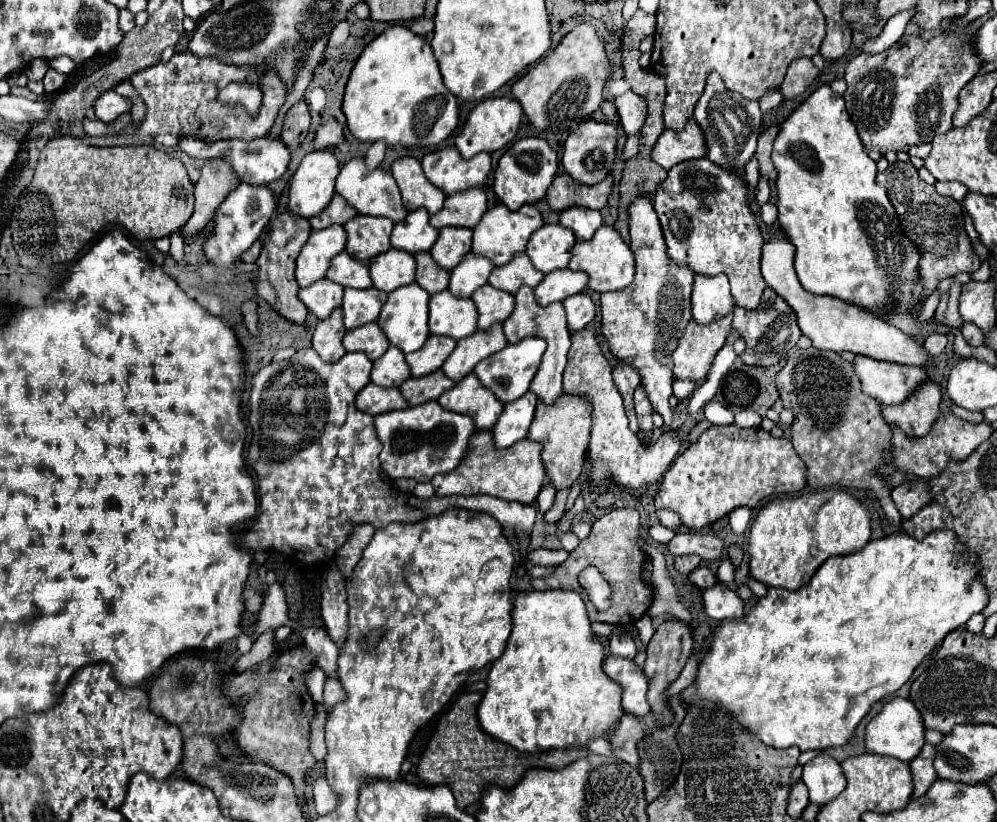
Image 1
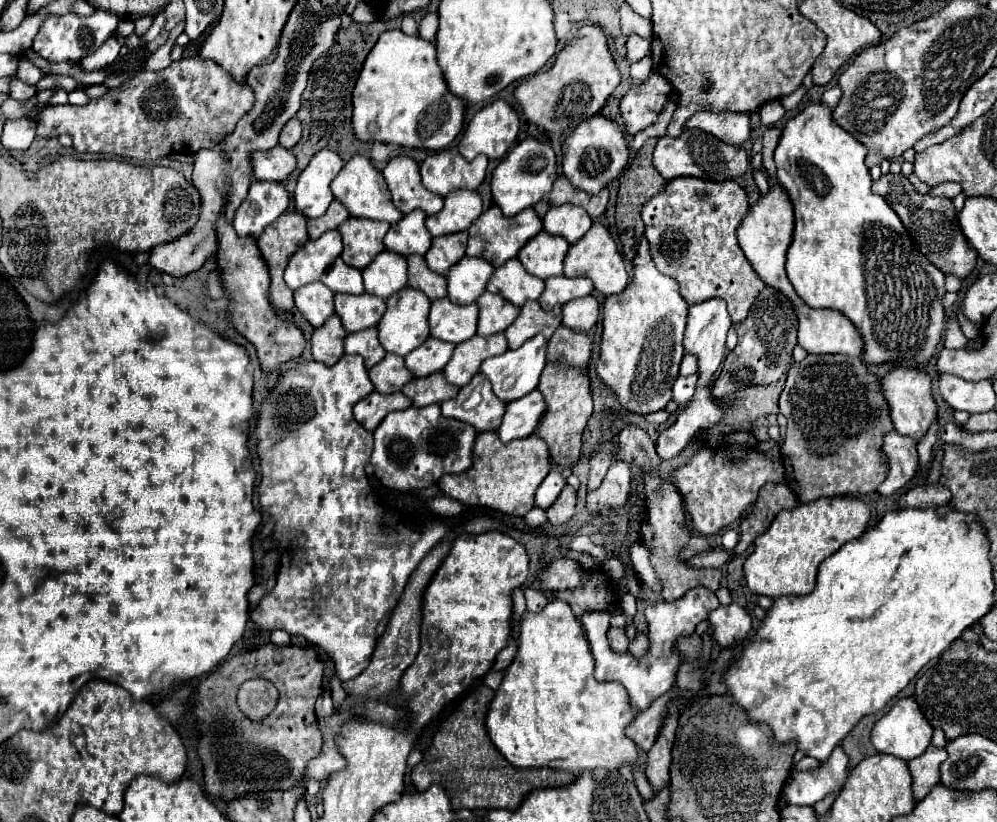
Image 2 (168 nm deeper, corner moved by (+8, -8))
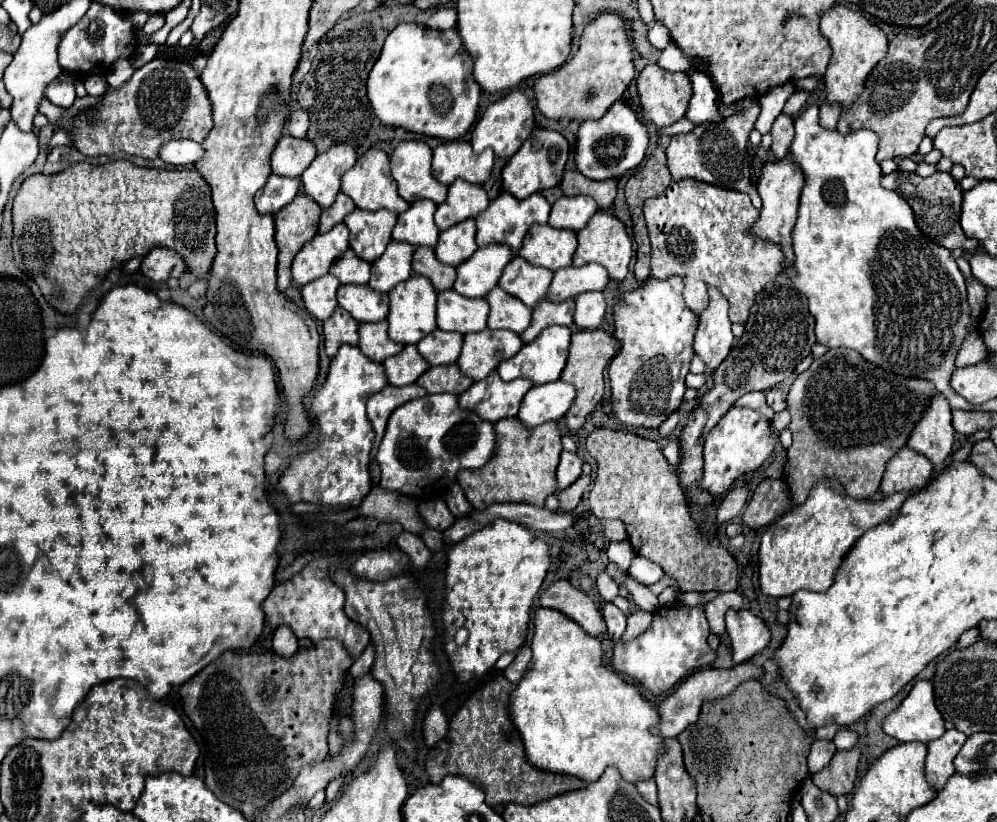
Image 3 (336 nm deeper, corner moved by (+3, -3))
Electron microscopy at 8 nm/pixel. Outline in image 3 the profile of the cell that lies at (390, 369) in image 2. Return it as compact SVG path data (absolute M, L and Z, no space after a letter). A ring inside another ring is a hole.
M407 345L399 355L385 359L383 365L385 365L385 371L387 371L389 385L395 385L395 387L415 383L419 379L419 375L423 375L431 367L421 357L421 353L417 351L415 345Z

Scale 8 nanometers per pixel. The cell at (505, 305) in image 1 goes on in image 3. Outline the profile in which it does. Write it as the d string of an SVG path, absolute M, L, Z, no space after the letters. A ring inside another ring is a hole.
M495 287L487 297L491 313L487 327L489 329L509 329L521 335L531 323L531 309L523 305L517 297L509 295L505 289Z

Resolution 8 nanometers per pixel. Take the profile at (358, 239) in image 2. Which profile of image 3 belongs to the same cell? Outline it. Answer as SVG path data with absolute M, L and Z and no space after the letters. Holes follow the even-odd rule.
M355 209L345 217L345 225L349 227L349 245L357 253L357 257L365 261L375 261L381 257L391 241L391 231L395 227L397 213L389 209L377 211L361 211Z

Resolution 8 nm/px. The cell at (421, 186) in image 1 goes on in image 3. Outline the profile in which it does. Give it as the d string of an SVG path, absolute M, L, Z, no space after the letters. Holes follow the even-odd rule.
M401 141L397 145L397 149L393 151L393 155L391 155L391 177L395 179L395 183L399 187L399 195L405 201L413 203L413 201L419 201L419 199L431 199L437 205L441 201L445 201L445 197L447 197L447 185L441 185L431 175L431 157L433 157L433 151L423 141Z

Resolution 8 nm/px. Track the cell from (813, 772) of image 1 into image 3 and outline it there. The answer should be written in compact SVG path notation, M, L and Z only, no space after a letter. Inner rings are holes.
M845 729L845 731L839 731L839 733L835 735L833 743L835 743L837 749L851 749L851 747L857 743L857 739L859 739L859 735L857 735L855 731Z

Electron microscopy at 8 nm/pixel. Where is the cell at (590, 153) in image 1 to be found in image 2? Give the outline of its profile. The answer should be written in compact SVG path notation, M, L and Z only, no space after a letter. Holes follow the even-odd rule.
M596 114L584 120L582 124L578 124L572 136L566 140L562 170L564 170L564 176L572 182L572 186L588 194L598 194L608 182L612 182L624 170L628 162L628 154L630 152L628 152L626 140L618 124Z

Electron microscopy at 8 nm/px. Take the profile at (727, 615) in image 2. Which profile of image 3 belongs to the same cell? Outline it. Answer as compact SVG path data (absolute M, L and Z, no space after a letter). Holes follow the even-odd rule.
M729 611L727 613L727 635L733 645L733 661L745 663L755 653L763 651L771 641L771 631L751 611Z

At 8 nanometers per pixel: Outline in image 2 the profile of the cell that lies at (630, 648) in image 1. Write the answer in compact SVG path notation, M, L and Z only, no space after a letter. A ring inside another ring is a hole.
M610 628L608 642L610 642L612 652L616 652L616 654L624 654L628 650L628 638L626 638L626 632L622 628Z

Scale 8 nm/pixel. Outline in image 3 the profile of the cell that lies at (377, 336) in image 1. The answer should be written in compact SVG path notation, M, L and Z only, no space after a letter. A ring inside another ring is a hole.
M387 321L377 323L361 323L359 325L359 349L373 361L381 363L391 355L401 353L405 345L397 345L395 341L389 341L387 335Z

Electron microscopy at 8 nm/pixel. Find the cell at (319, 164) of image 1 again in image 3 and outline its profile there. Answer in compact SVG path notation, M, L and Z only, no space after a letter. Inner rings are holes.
M335 145L333 149L327 149L325 153L317 155L313 163L303 171L303 191L311 195L323 209L331 207L335 195L339 193L341 175L349 171L355 161L357 155L351 145Z

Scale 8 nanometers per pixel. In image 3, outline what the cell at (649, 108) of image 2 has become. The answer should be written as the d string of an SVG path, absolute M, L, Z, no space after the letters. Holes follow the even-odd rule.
M647 65L639 79L641 109L647 121L667 127L685 115L693 85L685 73L669 73L659 65Z

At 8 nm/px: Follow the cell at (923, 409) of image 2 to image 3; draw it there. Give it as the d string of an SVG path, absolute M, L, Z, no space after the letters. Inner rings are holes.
M937 393L923 413L923 419L915 425L907 447L925 455L935 467L939 467L951 455L953 443L955 431L951 425L951 407L947 399Z

